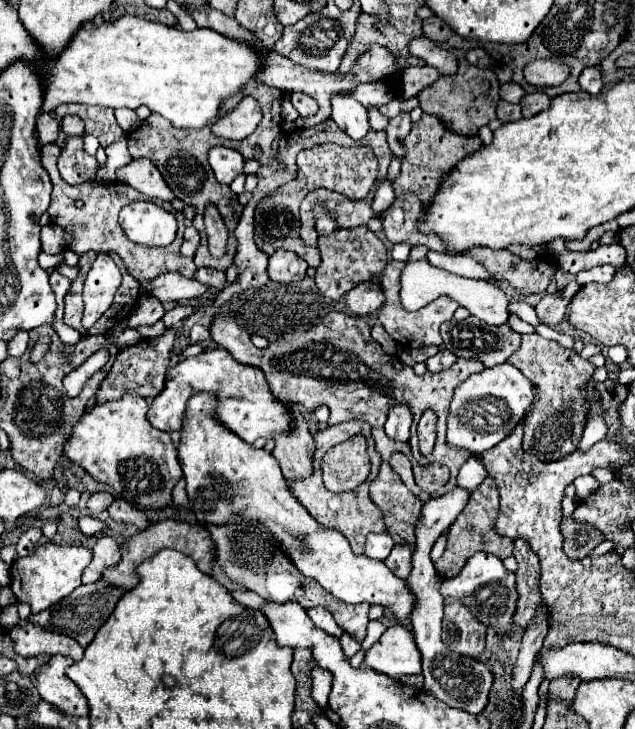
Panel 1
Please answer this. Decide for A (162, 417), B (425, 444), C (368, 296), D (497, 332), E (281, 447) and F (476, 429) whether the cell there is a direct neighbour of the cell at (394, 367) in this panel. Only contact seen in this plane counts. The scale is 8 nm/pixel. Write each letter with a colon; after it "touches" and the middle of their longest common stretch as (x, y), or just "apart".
A: touches (255, 366)
B: touches (435, 432)
C: touches (355, 315)
D: touches (473, 358)
E: touches (291, 401)
F: touches (446, 415)

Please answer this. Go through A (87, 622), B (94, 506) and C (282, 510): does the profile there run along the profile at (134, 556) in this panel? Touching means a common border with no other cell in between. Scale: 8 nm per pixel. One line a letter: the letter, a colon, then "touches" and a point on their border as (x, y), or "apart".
A: touches (114, 584)
B: apart
C: touches (201, 521)

